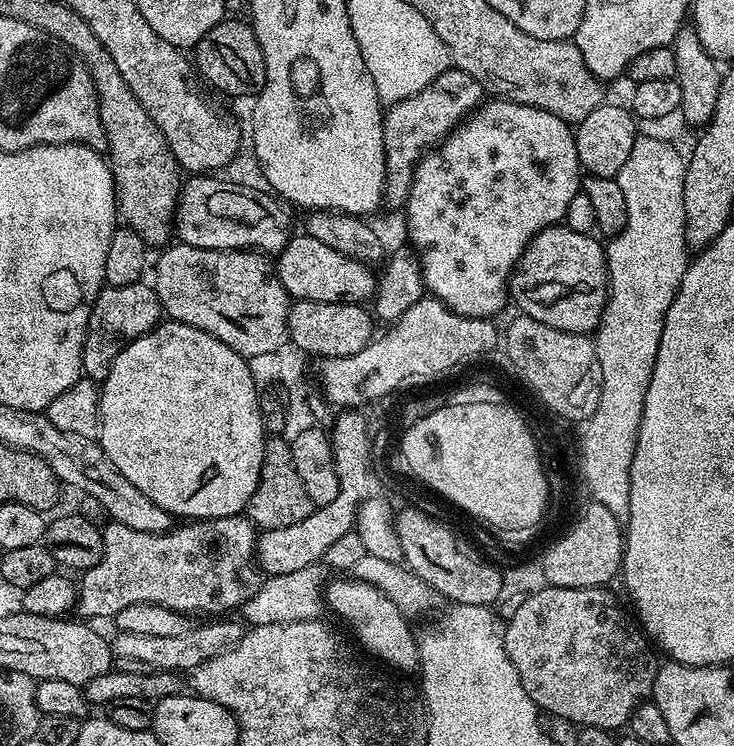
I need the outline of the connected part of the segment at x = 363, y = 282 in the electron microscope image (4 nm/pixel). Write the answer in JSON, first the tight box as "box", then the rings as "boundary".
{"box":[274,234,378,304],"boundary":[[[307,234],[299,235],[293,235],[274,260],[276,277],[293,301],[364,304],[375,297],[378,276],[369,265],[354,258],[346,258],[346,254],[338,254],[338,250],[330,250],[330,246],[318,242],[318,238]]]}

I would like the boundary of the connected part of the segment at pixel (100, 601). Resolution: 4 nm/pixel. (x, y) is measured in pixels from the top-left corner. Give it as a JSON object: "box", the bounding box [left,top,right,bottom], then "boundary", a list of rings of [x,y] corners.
{"box":[75,514,262,618],"boundary":[[[241,514],[238,516],[223,516],[222,518],[214,518],[213,520],[192,520],[184,522],[181,526],[173,527],[171,532],[163,532],[162,534],[142,534],[142,530],[130,530],[130,526],[122,526],[115,522],[108,522],[103,525],[102,531],[104,534],[104,553],[95,566],[86,569],[78,580],[78,595],[76,597],[75,611],[81,617],[92,618],[88,616],[108,616],[115,618],[118,610],[126,610],[126,606],[134,606],[135,604],[157,604],[158,606],[166,606],[175,612],[185,614],[193,614],[197,612],[200,618],[216,618],[221,614],[232,614],[232,612],[243,606],[248,598],[256,592],[257,588],[262,583],[262,573],[258,567],[256,559],[256,542],[258,539],[257,529],[254,527],[247,515]]]}

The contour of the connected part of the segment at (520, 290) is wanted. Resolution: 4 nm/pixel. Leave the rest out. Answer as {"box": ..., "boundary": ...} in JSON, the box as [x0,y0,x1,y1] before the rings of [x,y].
{"box":[508,226,608,333],"boundary":[[[563,226],[543,228],[512,270],[508,282],[511,303],[516,303],[523,315],[546,322],[546,326],[595,333],[608,301],[608,269],[605,245],[594,237]]]}

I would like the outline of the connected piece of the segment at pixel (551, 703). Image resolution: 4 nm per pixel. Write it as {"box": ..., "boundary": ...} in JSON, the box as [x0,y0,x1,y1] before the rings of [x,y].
{"box":[505,587,657,730],"boundary":[[[544,587],[526,598],[526,602],[515,611],[514,616],[505,623],[506,654],[510,654],[510,662],[514,662],[514,670],[518,670],[518,678],[522,678],[522,686],[526,686],[526,694],[536,703],[541,713],[558,714],[558,718],[566,718],[578,726],[590,728],[606,728],[617,730],[629,723],[638,705],[645,703],[652,695],[652,687],[656,681],[657,661],[652,661],[653,649],[646,639],[645,633],[634,623],[633,617],[624,613],[622,605],[607,587],[599,588],[554,588]]]}

